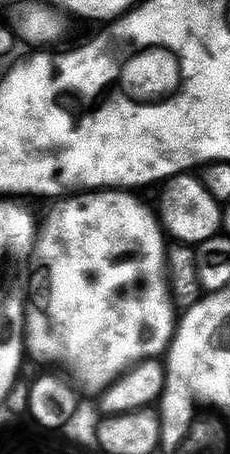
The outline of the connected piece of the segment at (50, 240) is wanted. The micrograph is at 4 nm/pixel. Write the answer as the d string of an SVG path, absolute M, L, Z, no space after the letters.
M104 189L101 191L83 191L77 195L67 196L65 199L58 199L46 213L46 218L41 218L36 229L34 238L33 260L38 260L38 282L34 289L40 296L46 297L46 306L42 313L34 311L26 314L26 353L34 356L38 361L47 361L50 365L63 365L72 378L73 384L79 390L87 389L95 395L101 394L117 381L127 369L133 369L142 361L158 359L170 348L170 342L174 340L176 328L176 306L170 295L170 282L166 275L166 255L168 252L168 237L162 227L159 214L154 213L144 202L130 191L119 191L117 189Z

